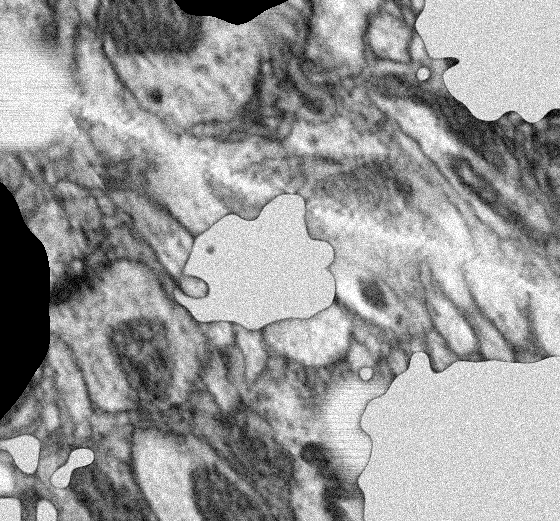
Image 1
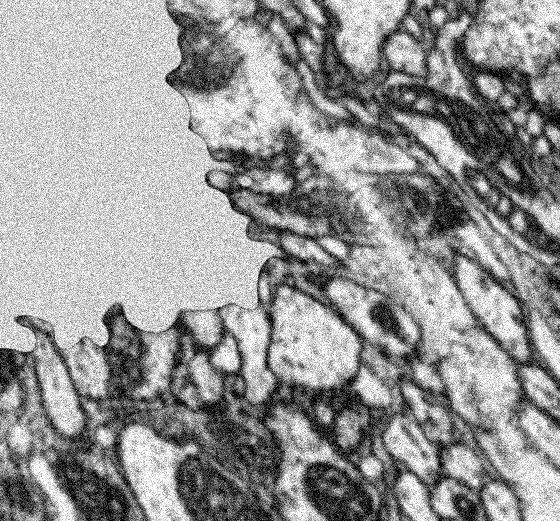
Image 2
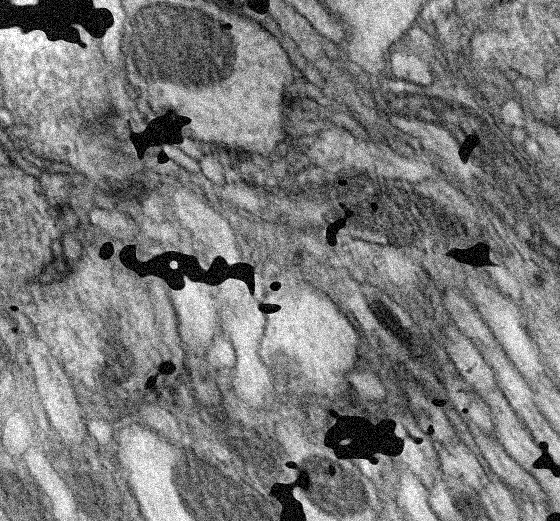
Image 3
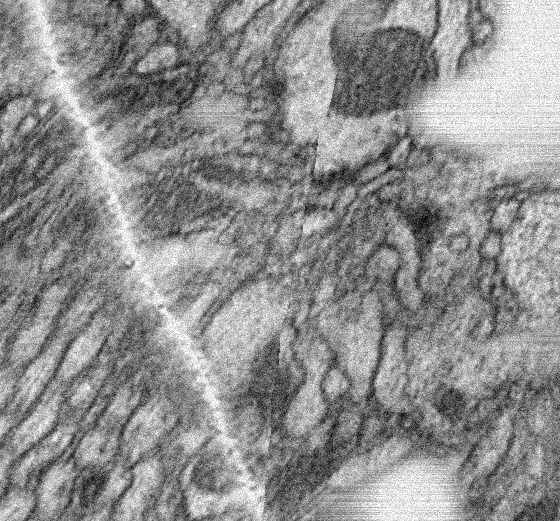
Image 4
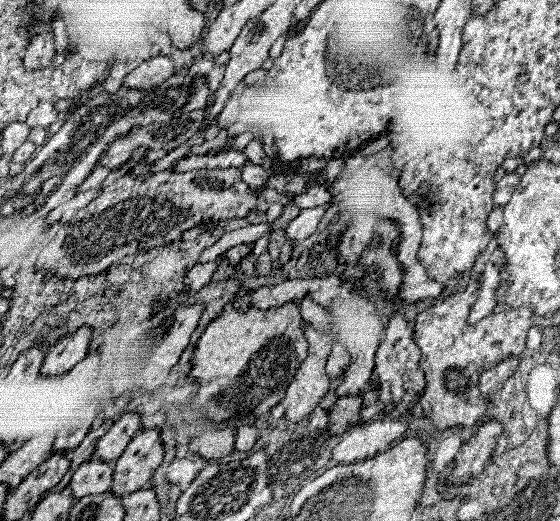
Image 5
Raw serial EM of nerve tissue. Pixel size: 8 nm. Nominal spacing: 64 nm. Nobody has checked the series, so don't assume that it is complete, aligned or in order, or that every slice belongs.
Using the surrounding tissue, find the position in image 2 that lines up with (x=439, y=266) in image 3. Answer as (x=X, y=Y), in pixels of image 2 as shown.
(x=432, y=259)

